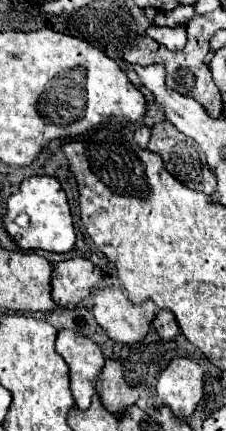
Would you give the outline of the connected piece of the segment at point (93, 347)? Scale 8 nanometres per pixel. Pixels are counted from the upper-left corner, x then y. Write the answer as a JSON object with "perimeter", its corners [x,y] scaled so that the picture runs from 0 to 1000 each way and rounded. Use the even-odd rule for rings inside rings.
{"perimeter":[[[257,763],[248,814],[301,842],[310,903],[336,944],[381,954],[398,944],[407,916],[425,912],[425,870],[460,852],[460,824],[442,814],[442,800],[336,768]]]}

